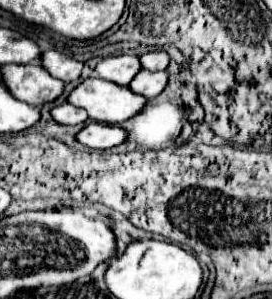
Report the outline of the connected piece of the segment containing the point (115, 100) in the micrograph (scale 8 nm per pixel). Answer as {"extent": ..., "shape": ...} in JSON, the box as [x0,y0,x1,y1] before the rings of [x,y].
{"extent":[67,77,147,125],"shape":[[[89,77],[81,85],[77,85],[67,95],[67,101],[75,107],[85,109],[89,119],[111,125],[127,121],[147,103],[145,97],[131,93],[129,87],[121,87],[97,77]]]}

